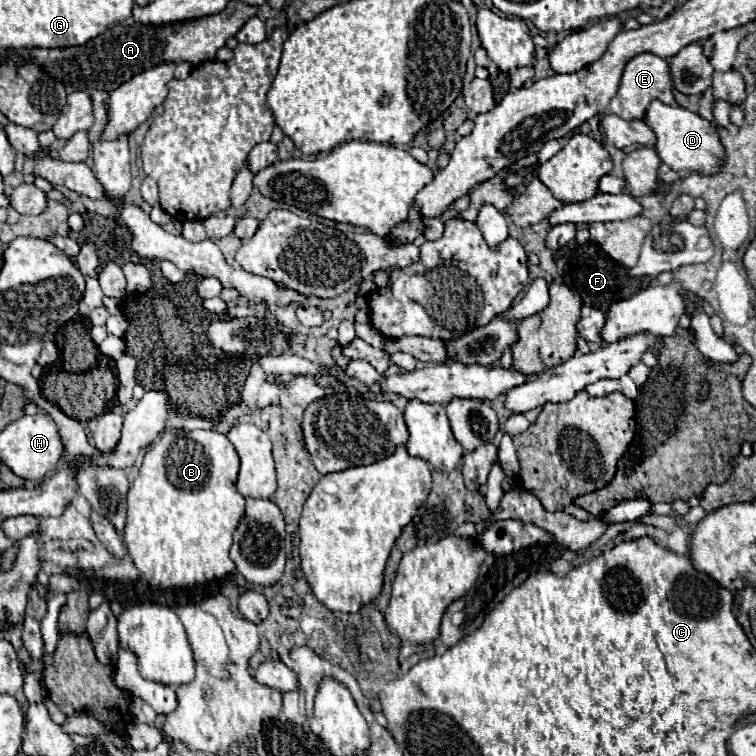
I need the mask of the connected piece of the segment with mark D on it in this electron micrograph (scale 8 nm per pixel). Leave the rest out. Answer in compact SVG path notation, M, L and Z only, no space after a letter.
M654 100L650 108L646 110L644 124L652 128L656 134L656 144L654 150L658 152L660 160L668 164L676 172L704 172L704 174L714 174L720 170L722 158L724 158L724 148L718 140L716 128L700 118L696 112L690 112L678 104L664 104L660 100Z

